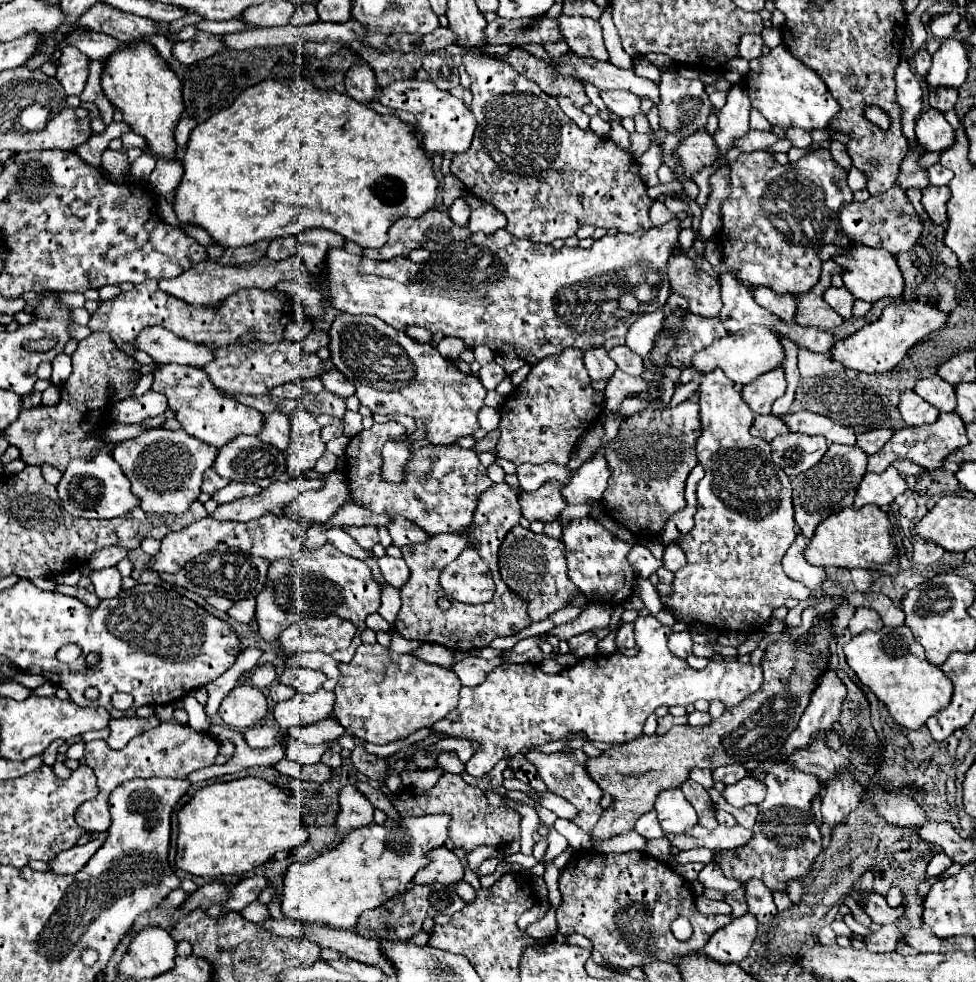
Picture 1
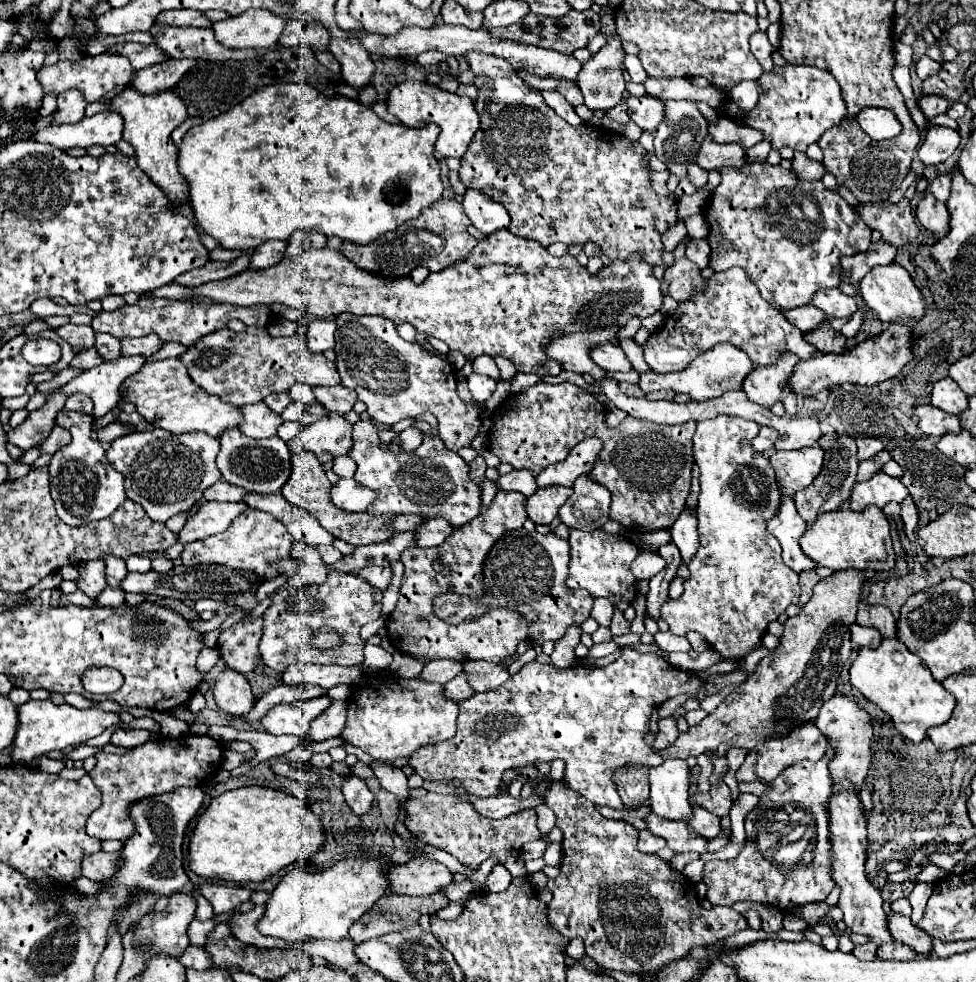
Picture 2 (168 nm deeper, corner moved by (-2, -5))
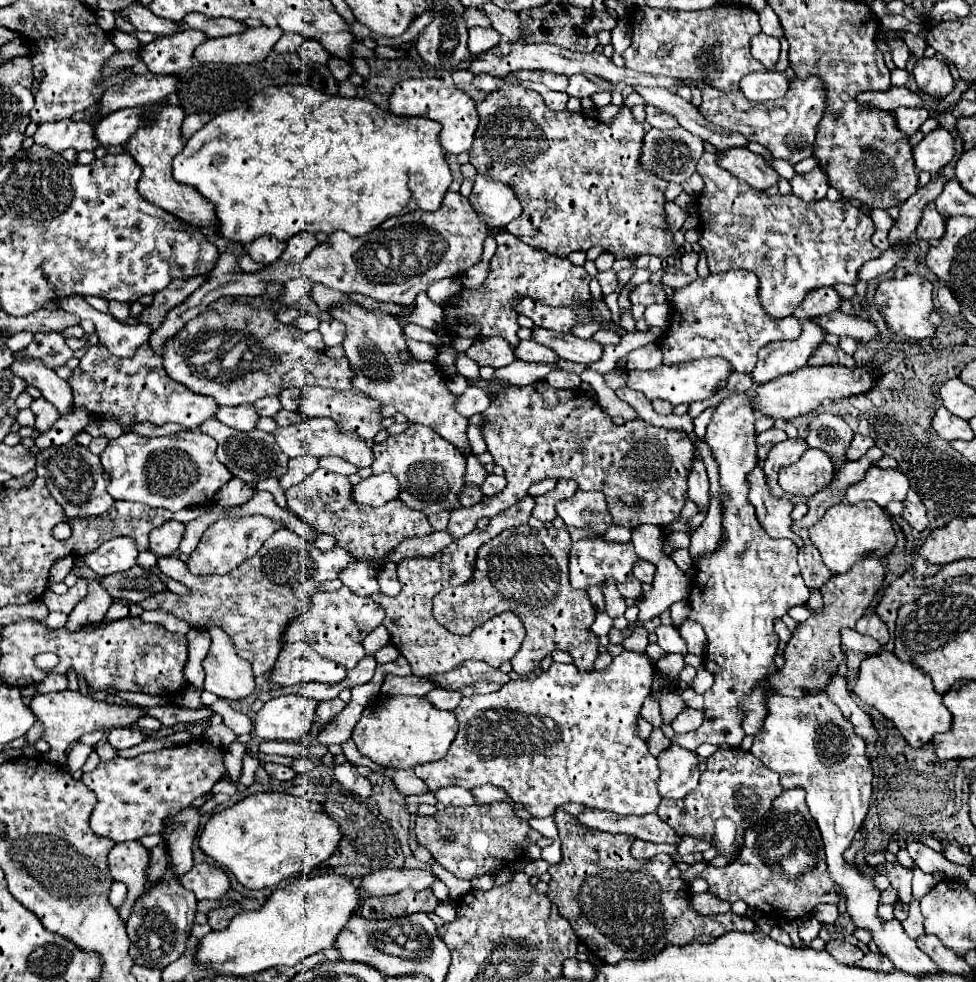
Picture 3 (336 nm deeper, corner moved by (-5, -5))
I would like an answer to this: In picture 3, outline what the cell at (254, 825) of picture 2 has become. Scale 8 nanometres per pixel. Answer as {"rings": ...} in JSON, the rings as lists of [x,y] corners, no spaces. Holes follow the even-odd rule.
{"rings":[[[261,792],[209,818],[199,838],[201,850],[235,874],[245,888],[273,888],[281,880],[311,874],[341,842],[339,824],[301,796]]]}

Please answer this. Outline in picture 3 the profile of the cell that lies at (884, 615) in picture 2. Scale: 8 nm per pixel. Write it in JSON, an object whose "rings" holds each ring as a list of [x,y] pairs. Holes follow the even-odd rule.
{"rings":[[[865,614],[865,616],[857,622],[855,630],[857,630],[859,634],[869,634],[869,636],[873,636],[881,646],[885,646],[885,644],[889,642],[887,626],[885,626],[885,622],[881,622],[881,618],[879,618],[877,614]]]}

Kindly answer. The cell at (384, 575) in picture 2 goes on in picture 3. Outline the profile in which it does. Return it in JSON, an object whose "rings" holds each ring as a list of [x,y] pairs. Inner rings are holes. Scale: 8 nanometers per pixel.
{"rings":[[[351,562],[347,568],[341,570],[339,580],[357,596],[369,596],[373,592],[379,592],[379,584],[375,580],[377,570],[363,564],[363,562]]]}

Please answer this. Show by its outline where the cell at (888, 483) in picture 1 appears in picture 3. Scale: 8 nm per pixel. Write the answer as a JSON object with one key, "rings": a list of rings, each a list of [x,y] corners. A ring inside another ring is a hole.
{"rings":[[[871,466],[861,482],[855,482],[847,488],[845,500],[849,504],[873,500],[881,508],[885,508],[893,500],[905,500],[907,492],[909,492],[909,480],[899,470],[893,468],[883,470],[879,466]]]}

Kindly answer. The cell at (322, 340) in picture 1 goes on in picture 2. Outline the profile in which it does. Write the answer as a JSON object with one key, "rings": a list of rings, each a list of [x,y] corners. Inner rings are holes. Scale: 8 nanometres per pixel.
{"rings":[[[314,320],[308,326],[308,342],[312,352],[324,352],[328,348],[334,348],[334,330],[336,324],[332,320]]]}

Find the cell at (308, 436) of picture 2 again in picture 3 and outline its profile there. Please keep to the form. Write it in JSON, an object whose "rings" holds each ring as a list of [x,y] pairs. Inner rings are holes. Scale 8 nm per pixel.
{"rings":[[[303,420],[295,426],[287,426],[287,428],[277,428],[273,432],[273,438],[275,442],[279,444],[281,452],[289,458],[295,458],[295,456],[303,456],[303,454],[311,454],[311,456],[339,456],[359,468],[367,468],[373,464],[373,452],[371,448],[359,440],[357,436],[347,436],[343,432],[339,432],[339,428],[335,428],[335,424],[331,424],[331,420]]]}

